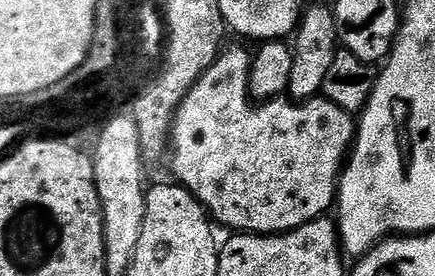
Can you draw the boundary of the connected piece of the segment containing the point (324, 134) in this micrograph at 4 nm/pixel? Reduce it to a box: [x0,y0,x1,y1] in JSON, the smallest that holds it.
[168,48,356,234]

